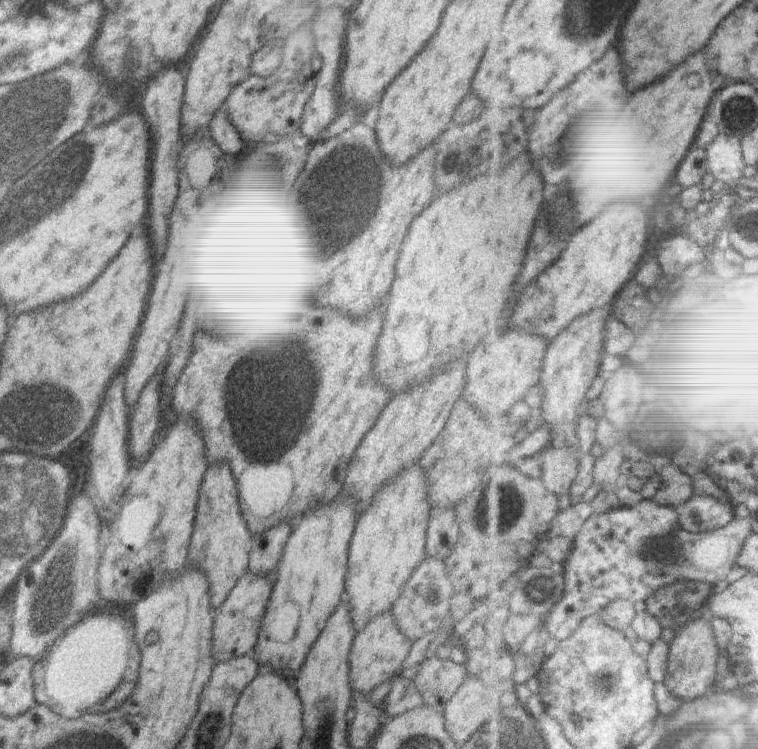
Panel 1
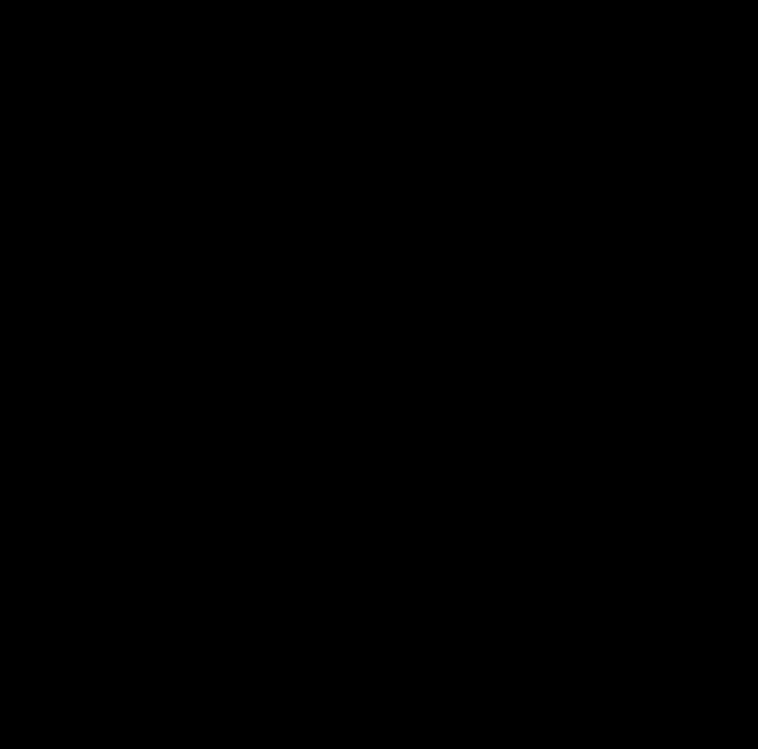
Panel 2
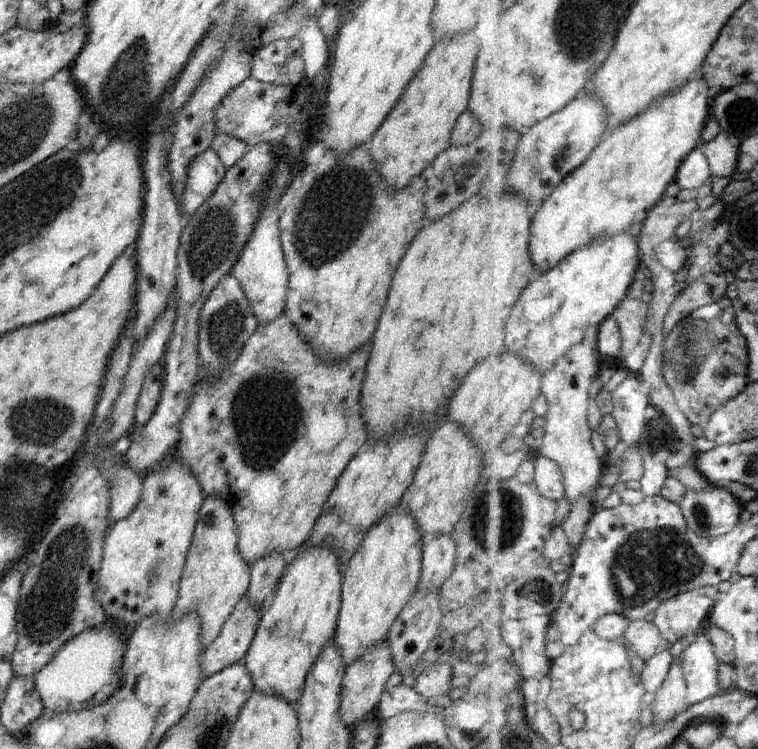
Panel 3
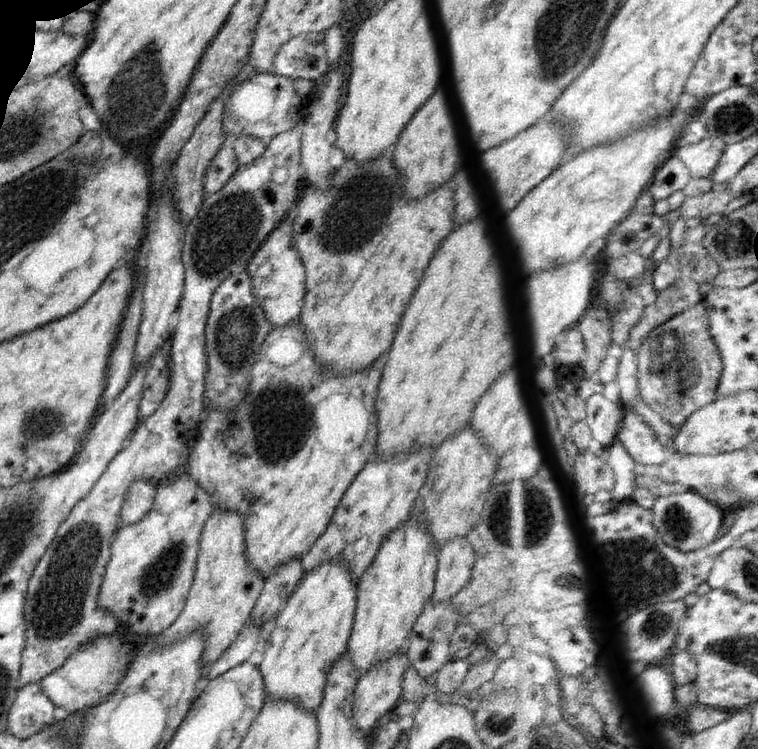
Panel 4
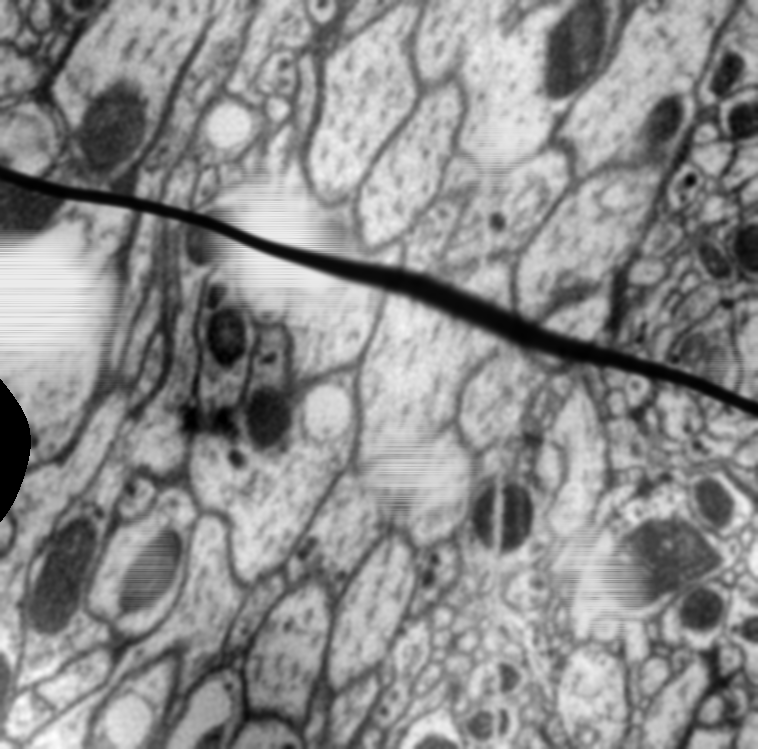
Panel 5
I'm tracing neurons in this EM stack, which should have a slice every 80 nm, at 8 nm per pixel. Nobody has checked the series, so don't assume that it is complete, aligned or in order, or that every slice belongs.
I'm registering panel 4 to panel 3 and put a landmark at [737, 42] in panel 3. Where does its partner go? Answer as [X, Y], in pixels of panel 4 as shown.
[727, 45]

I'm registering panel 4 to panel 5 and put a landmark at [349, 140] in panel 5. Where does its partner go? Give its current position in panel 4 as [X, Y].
[378, 114]

